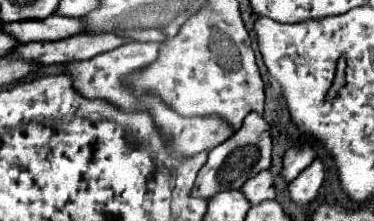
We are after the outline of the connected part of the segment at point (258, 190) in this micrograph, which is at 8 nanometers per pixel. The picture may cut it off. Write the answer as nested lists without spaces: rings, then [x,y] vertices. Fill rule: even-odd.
[[[265,170],[253,178],[249,178],[245,184],[243,184],[243,194],[247,196],[247,200],[251,204],[259,204],[261,200],[269,200],[269,198],[275,198],[275,188],[273,188],[273,172],[271,170]]]

